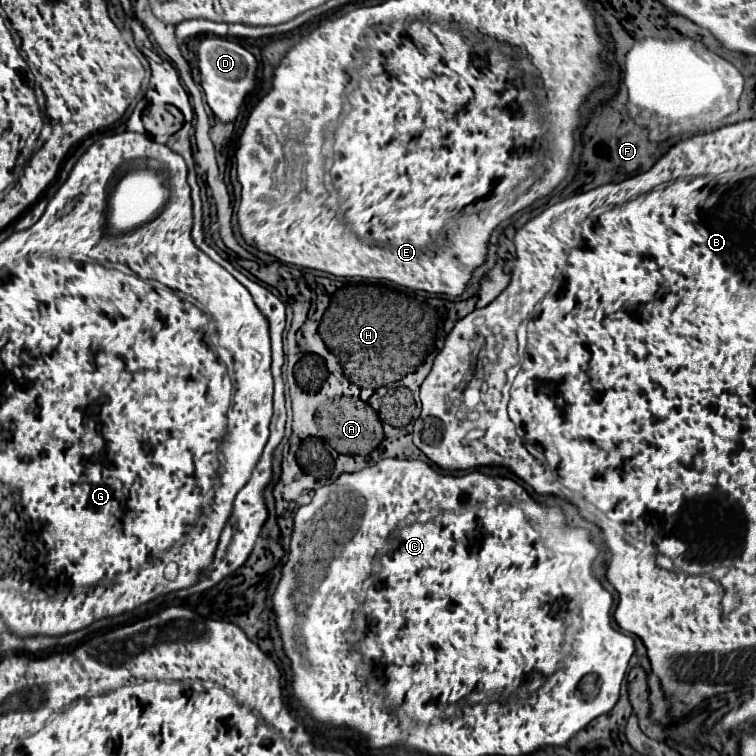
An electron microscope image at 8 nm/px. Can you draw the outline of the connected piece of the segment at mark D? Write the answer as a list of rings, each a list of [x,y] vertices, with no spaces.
[[[208,35],[200,42],[197,57],[202,88],[206,92],[210,110],[218,120],[232,122],[238,116],[244,96],[254,88],[254,74],[258,66],[256,58],[232,39],[216,35]]]

